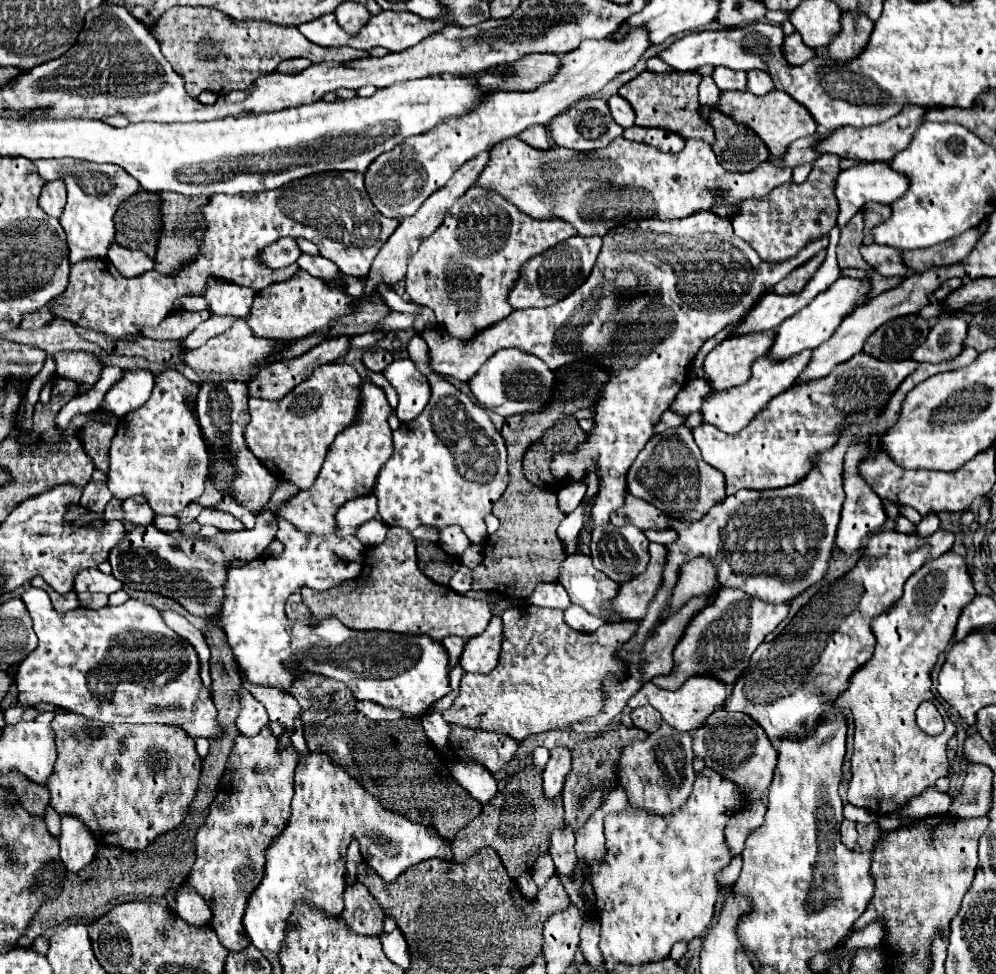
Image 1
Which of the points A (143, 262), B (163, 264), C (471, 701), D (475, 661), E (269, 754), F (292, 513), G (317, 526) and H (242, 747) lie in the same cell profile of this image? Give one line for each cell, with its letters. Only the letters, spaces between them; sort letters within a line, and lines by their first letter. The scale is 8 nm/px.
A
B
C
D
E H
F G

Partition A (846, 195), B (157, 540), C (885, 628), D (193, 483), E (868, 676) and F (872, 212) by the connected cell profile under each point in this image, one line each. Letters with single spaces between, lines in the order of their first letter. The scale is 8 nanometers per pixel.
A
B
C E
D
F

